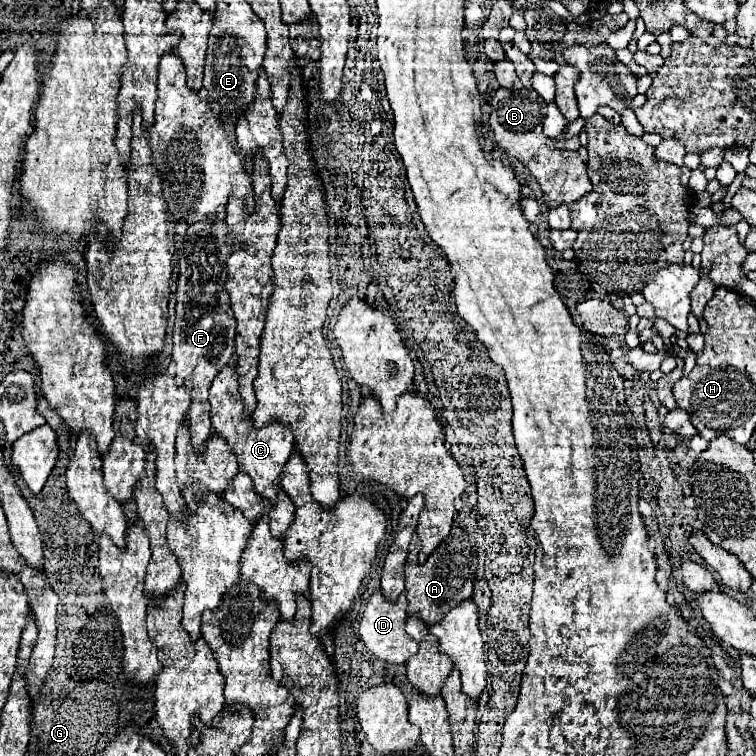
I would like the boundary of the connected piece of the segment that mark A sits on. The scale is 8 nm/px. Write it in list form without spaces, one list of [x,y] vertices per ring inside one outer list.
[[[453,526],[451,534],[431,552],[431,556],[419,564],[417,554],[421,542],[415,533],[409,545],[409,558],[405,566],[405,594],[407,594],[407,614],[419,614],[427,626],[437,624],[453,606],[473,596],[473,583],[477,570],[475,538],[471,538],[463,528]]]

